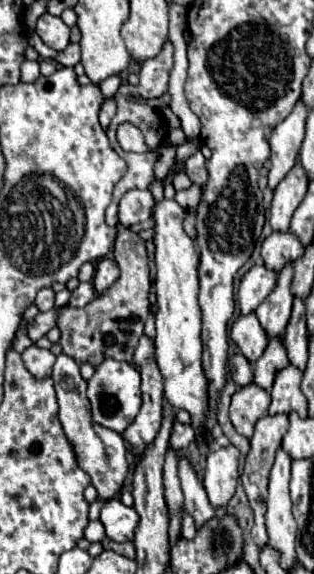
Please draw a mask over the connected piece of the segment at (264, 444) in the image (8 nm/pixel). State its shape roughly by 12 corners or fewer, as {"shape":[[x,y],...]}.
{"shape":[[287,415],[257,421],[241,475],[255,513],[253,541],[267,543],[267,481]]}

